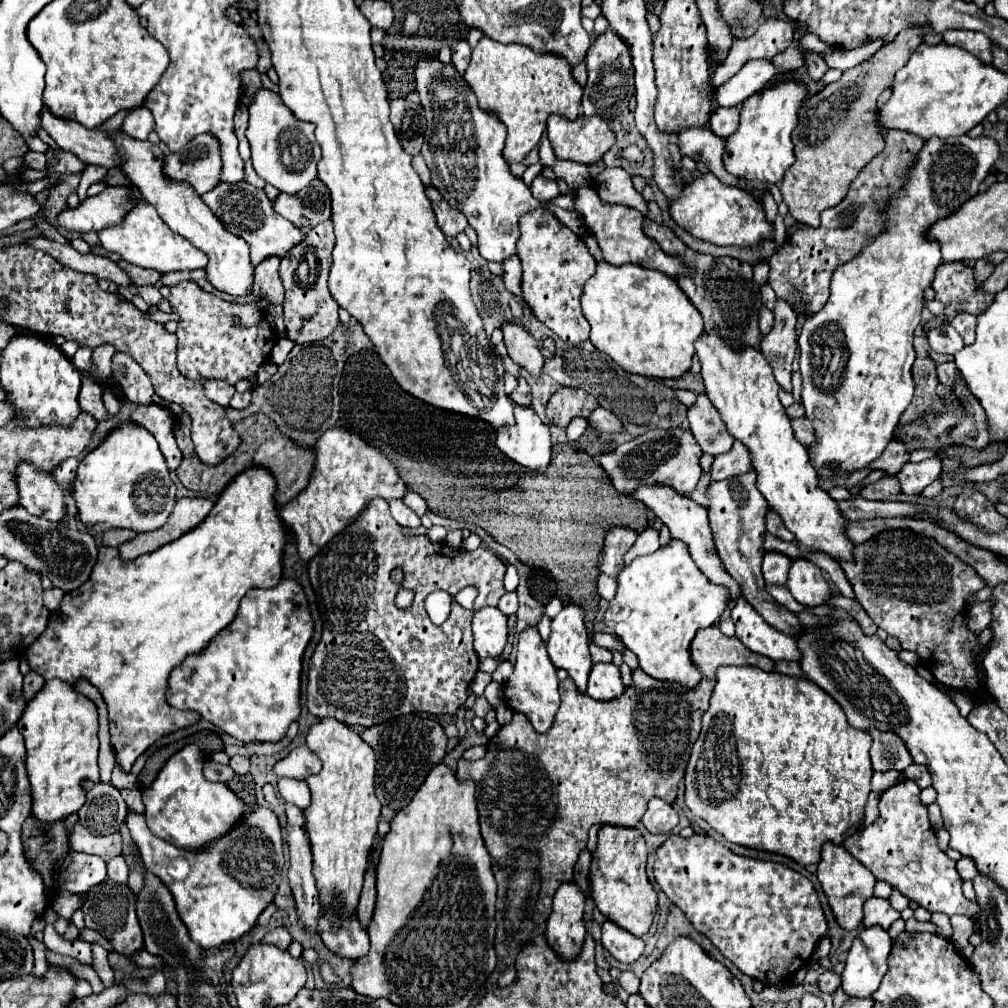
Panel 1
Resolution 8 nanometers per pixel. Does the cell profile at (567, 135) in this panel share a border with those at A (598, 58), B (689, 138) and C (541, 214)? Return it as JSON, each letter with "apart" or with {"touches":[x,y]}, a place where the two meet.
{"A":{"touches":[595,115]},"B":"apart","C":"apart"}

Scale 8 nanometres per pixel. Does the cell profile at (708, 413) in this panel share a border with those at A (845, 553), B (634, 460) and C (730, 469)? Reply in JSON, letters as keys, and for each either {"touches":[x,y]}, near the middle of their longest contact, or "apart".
{"A":{"touches":[720,416]},"B":{"touches":[695,440]},"C":{"touches":[725,451]}}

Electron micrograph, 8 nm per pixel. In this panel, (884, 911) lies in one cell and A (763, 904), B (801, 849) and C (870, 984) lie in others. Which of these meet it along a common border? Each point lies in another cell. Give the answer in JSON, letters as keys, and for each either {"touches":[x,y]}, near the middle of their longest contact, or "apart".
{"A":"apart","B":"apart","C":{"touches":[877,925]}}

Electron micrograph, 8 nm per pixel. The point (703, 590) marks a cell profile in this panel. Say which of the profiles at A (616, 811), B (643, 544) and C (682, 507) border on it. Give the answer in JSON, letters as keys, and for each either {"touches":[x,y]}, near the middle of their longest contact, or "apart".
{"A":{"touches":[692,661]},"B":{"touches":[641,555]},"C":{"touches":[701,569]}}

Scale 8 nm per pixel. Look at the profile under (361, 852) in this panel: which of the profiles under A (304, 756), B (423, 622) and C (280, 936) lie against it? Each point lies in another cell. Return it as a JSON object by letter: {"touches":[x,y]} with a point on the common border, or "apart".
{"A":{"touches":[318,759]},"B":{"touches":[337,720]},"C":"apart"}

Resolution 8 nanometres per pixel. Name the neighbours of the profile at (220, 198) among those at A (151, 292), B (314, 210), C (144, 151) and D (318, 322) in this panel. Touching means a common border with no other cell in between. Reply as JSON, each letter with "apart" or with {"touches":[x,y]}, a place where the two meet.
{"A":"apart","B":{"touches":[286,219]},"C":{"touches":[228,229]},"D":{"touches":[295,245]}}

